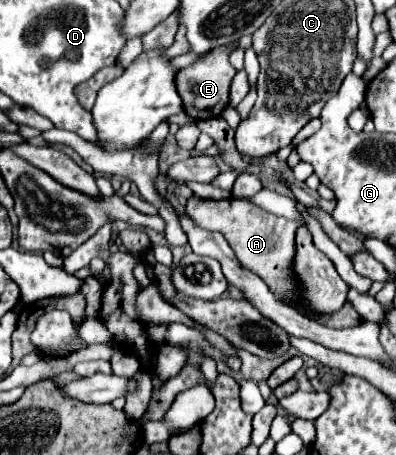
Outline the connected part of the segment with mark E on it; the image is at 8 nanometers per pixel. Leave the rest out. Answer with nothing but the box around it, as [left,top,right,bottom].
[176,45,236,121]

